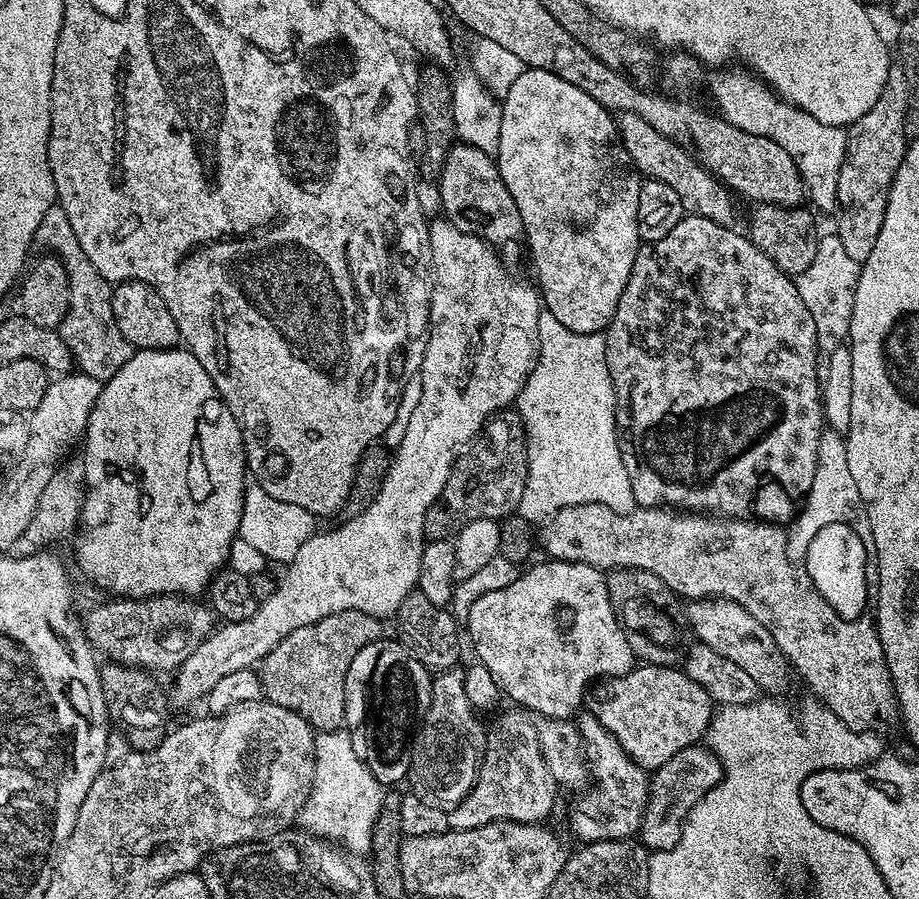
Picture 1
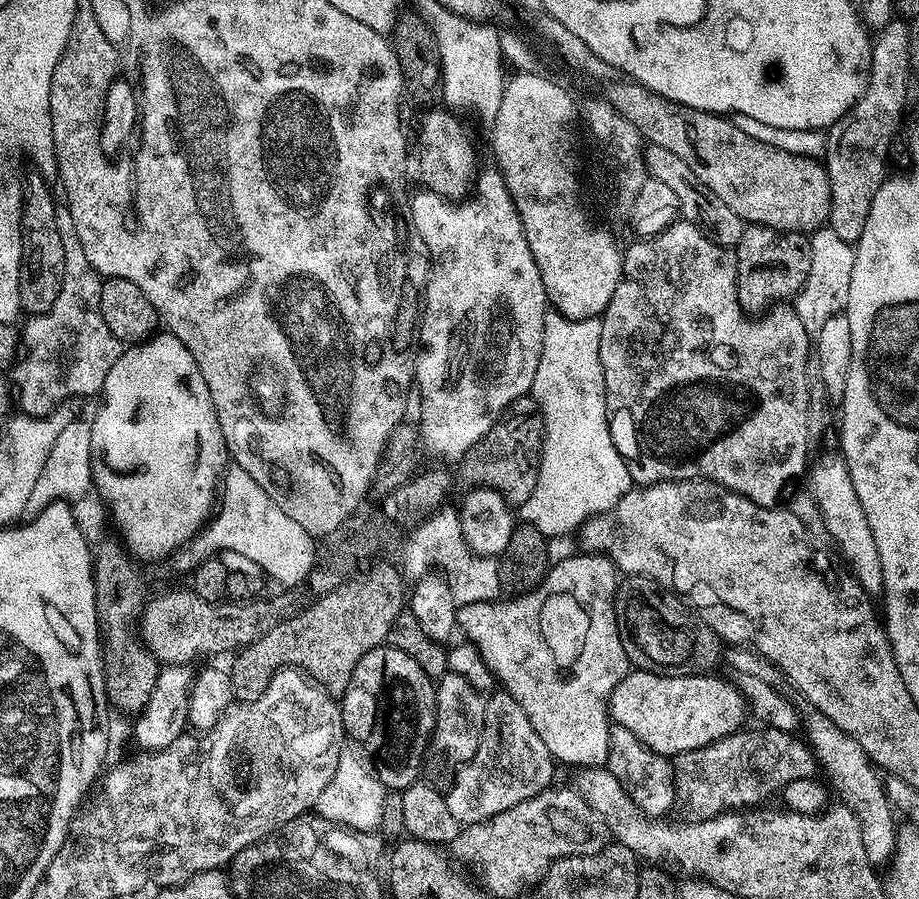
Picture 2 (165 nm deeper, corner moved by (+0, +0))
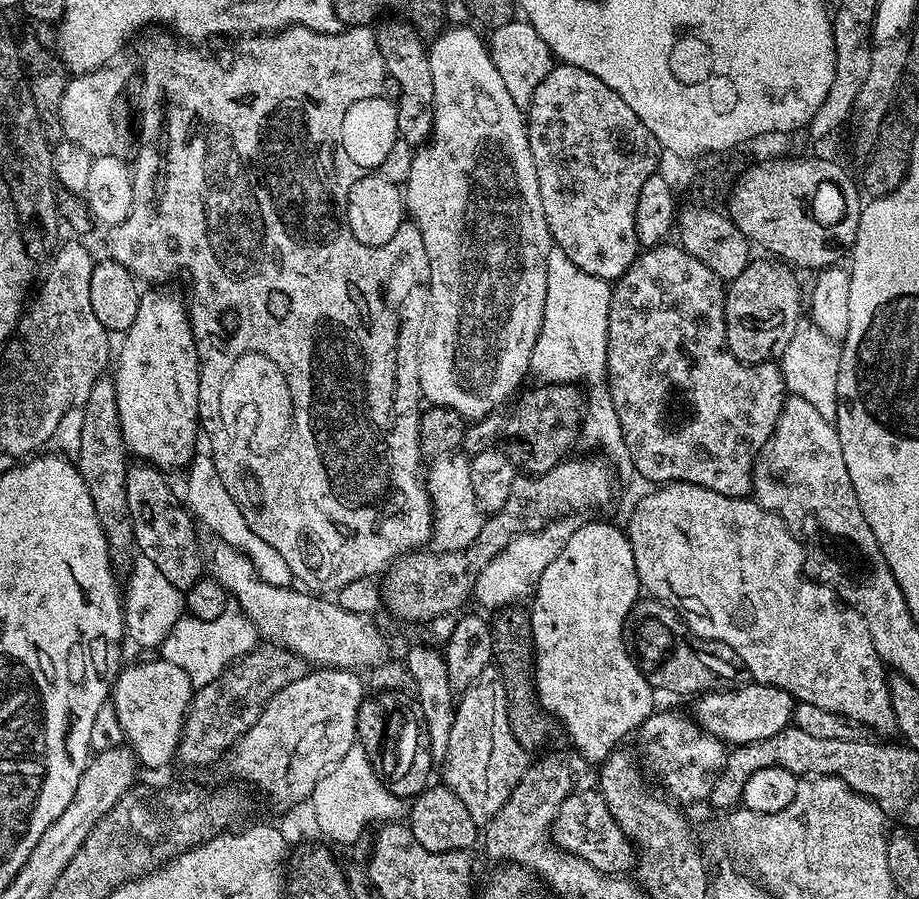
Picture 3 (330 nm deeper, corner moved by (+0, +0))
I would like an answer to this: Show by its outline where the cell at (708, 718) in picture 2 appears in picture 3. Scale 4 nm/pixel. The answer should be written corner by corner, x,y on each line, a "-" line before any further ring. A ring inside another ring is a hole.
749,682
728,692
706,692
696,702
696,712
694,711
696,723
705,728
711,736
723,740
728,746
749,744
758,742
762,738
770,738
770,734
778,734
792,724
794,707
792,695
769,684

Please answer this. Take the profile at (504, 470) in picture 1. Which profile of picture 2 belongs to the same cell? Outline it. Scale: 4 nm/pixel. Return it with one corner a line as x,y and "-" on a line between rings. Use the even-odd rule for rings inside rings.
531,394
519,396
508,407
507,412
497,420
496,425
485,434
475,446
459,461
460,472
468,486
493,488
504,495
504,501
510,506
519,506
534,494
534,486
540,473
540,455
544,449
544,415
540,412
540,404

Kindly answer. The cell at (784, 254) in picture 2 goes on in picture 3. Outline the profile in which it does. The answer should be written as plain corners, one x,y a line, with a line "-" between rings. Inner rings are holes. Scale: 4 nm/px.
776,258
753,259
727,285
724,294
724,338
729,352
744,364
767,364
779,361
784,355
786,346
790,346
790,338
794,338
794,330
802,323
802,296
800,300
800,284
796,281
797,273
789,265

